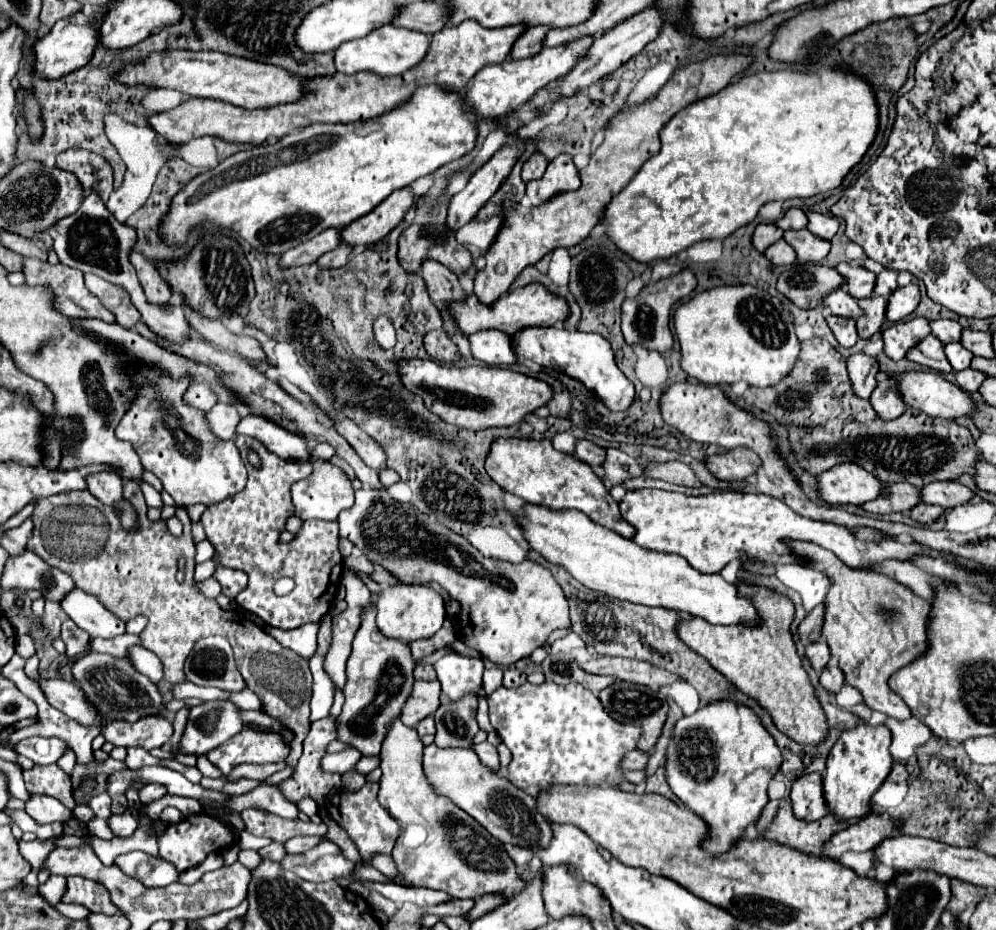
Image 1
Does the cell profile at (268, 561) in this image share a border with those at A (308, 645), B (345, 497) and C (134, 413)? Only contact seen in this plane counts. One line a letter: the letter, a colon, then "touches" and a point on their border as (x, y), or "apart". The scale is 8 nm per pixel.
A: touches (291, 629)
B: touches (294, 482)
C: touches (234, 492)

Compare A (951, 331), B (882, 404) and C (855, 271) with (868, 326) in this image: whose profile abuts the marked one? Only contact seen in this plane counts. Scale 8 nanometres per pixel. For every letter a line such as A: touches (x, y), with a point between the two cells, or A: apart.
A: apart
B: apart
C: touches (864, 297)

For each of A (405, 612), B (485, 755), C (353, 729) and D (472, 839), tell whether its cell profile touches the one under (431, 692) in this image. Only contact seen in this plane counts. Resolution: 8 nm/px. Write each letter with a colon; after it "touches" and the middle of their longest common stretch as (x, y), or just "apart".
A: apart
B: apart
C: touches (405, 701)
D: touches (405, 725)

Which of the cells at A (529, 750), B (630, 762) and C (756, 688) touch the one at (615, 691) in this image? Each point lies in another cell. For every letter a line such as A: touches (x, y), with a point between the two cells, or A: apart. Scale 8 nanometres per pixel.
A: touches (620, 721)
B: touches (641, 751)
C: apart

